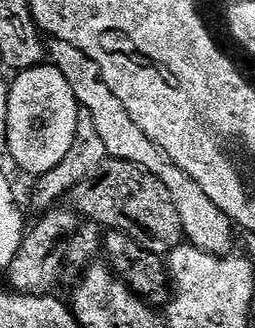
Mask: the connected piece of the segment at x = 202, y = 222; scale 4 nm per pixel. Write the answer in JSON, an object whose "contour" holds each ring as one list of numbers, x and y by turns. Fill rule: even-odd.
{"contour":[[67,41,49,42,48,61,60,71,60,75,64,75,64,79,68,79,68,87,72,87,72,95,78,100,79,106,92,115,96,131,104,142,107,158,127,160,128,163,138,164,156,175,156,179,160,179,160,183,168,187,172,203,176,203,185,240,205,253,217,257,227,256,233,250,230,248,234,245,234,233,236,234,234,222,228,219,228,215,224,215,224,211,220,211,220,207,216,207,216,203,212,203,212,199,208,199,208,195,204,195,204,190,200,183,196,183,196,179,180,171,180,167,176,167,176,163,172,163,172,159,168,159,168,155,164,155,164,151,160,151,160,147,156,147,156,143,152,143,152,139,148,139,148,135,144,135,144,131,140,131,136,123,132,123,132,119,124,111,124,103,120,103,112,87,102,81,100,67,96,67,96,63,88,59,84,51,72,47,72,43]]}

